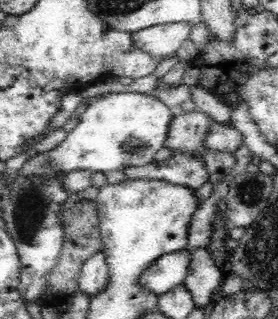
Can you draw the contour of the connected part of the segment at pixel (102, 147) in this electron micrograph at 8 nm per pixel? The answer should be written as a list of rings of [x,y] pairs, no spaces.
[[[107,93],[89,101],[84,113],[79,115],[78,124],[58,146],[27,159],[17,173],[32,181],[82,169],[105,174],[152,163],[155,153],[165,146],[170,121],[175,115],[176,110],[146,93]]]

